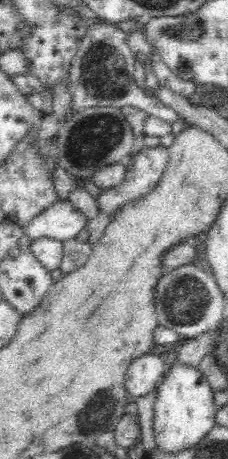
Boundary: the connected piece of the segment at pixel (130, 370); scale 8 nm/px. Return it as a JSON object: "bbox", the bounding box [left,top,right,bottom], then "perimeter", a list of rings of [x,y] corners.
{"bbox":[124,352,164,397],"perimeter":[[[148,352],[133,358],[124,375],[127,393],[141,397],[154,391],[164,369],[164,361],[158,354]]]}

